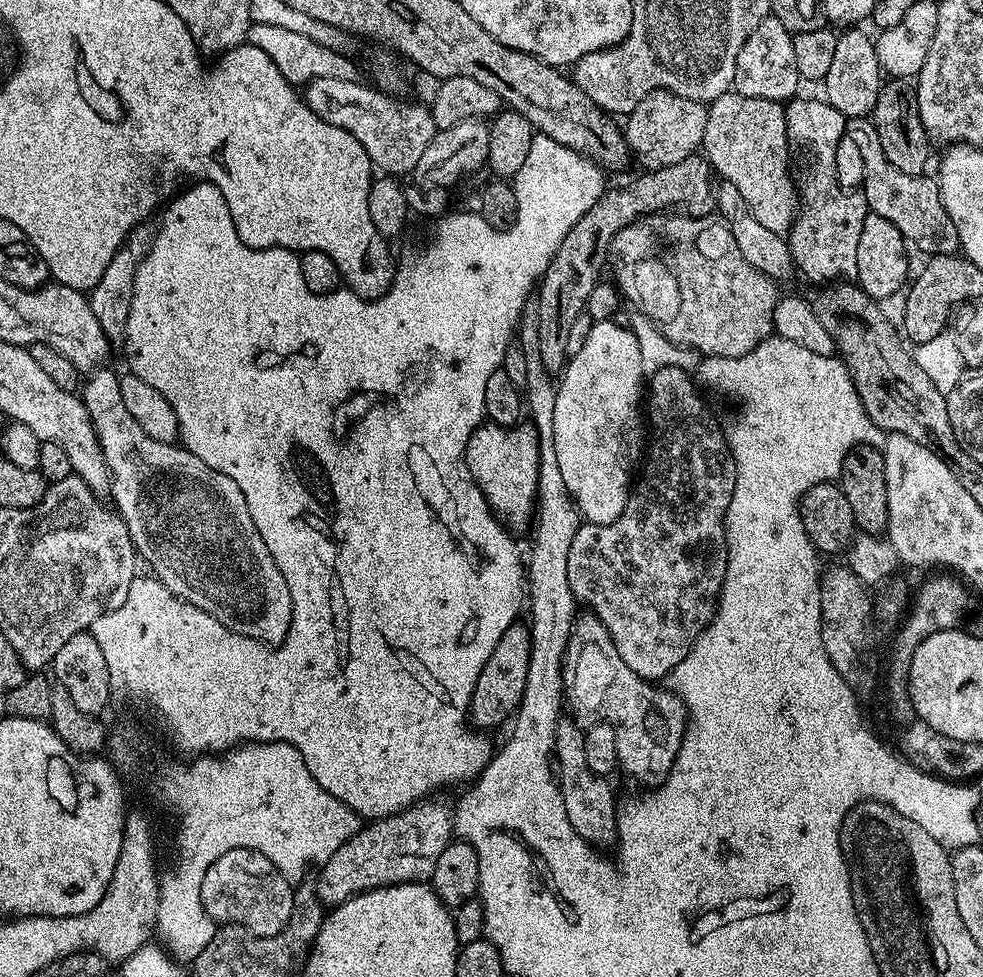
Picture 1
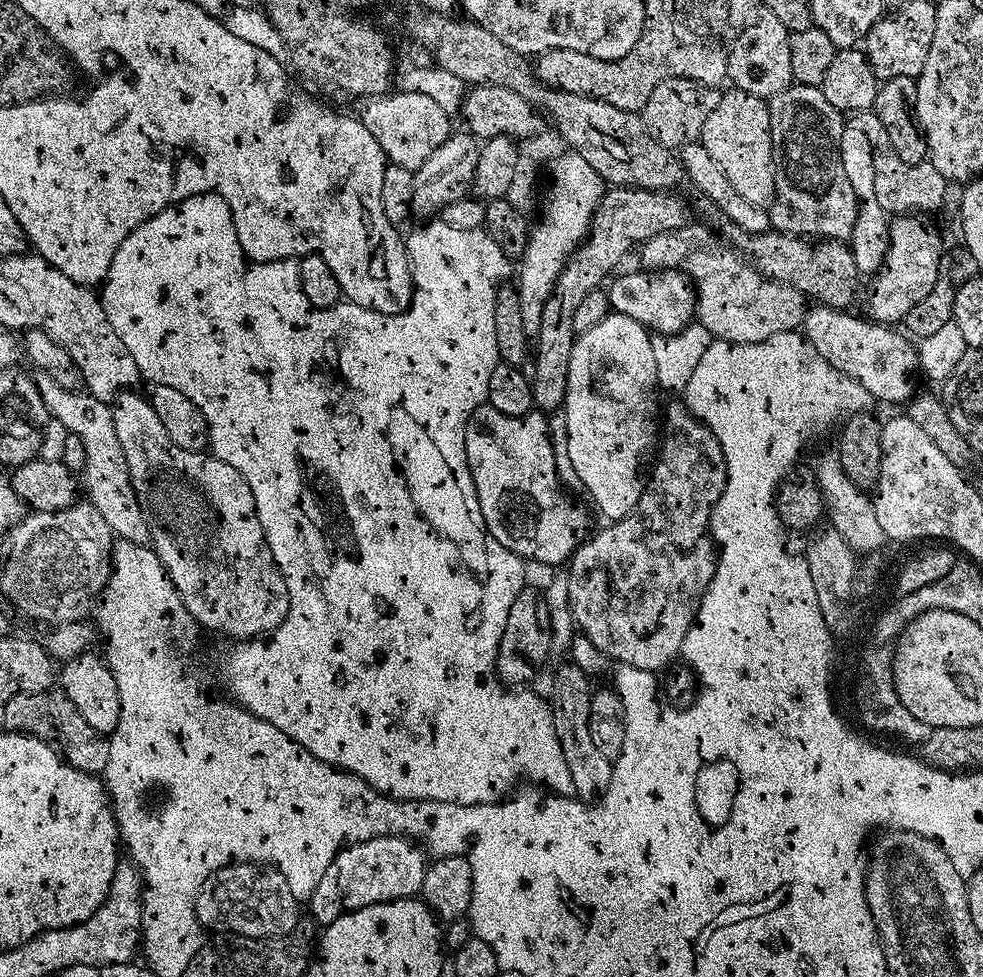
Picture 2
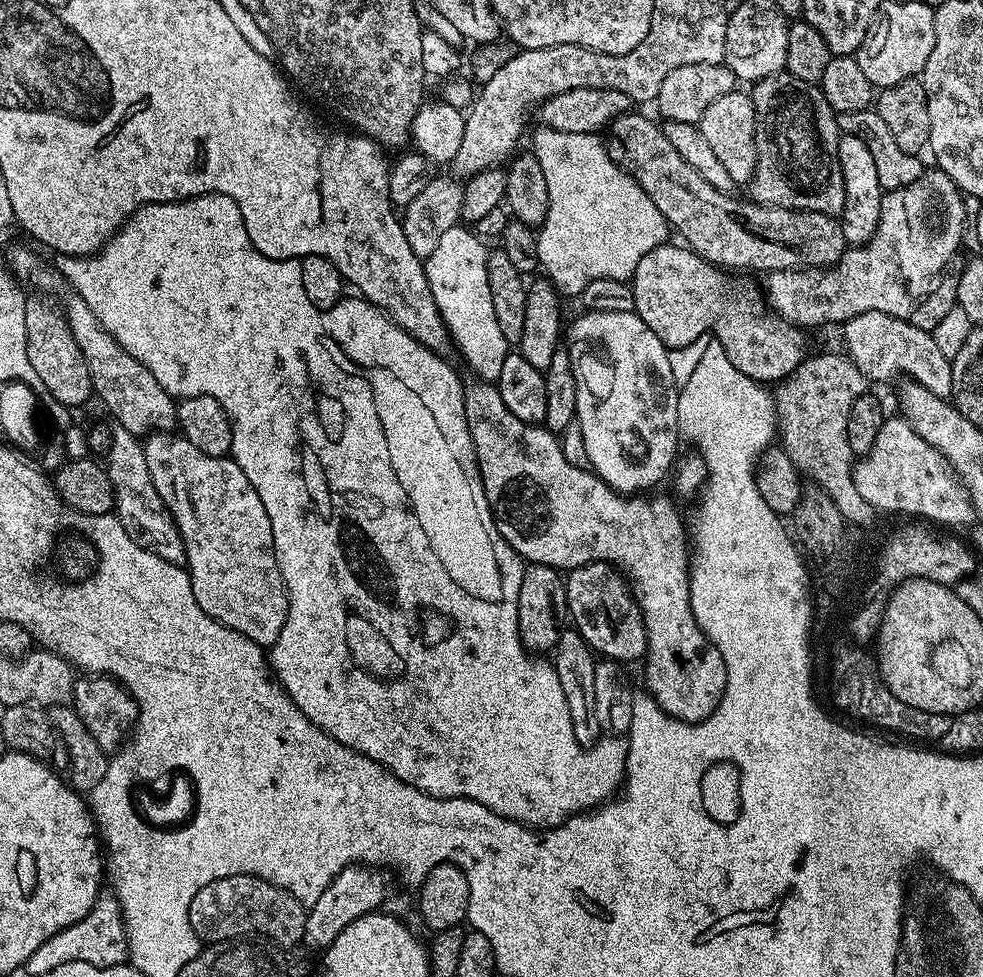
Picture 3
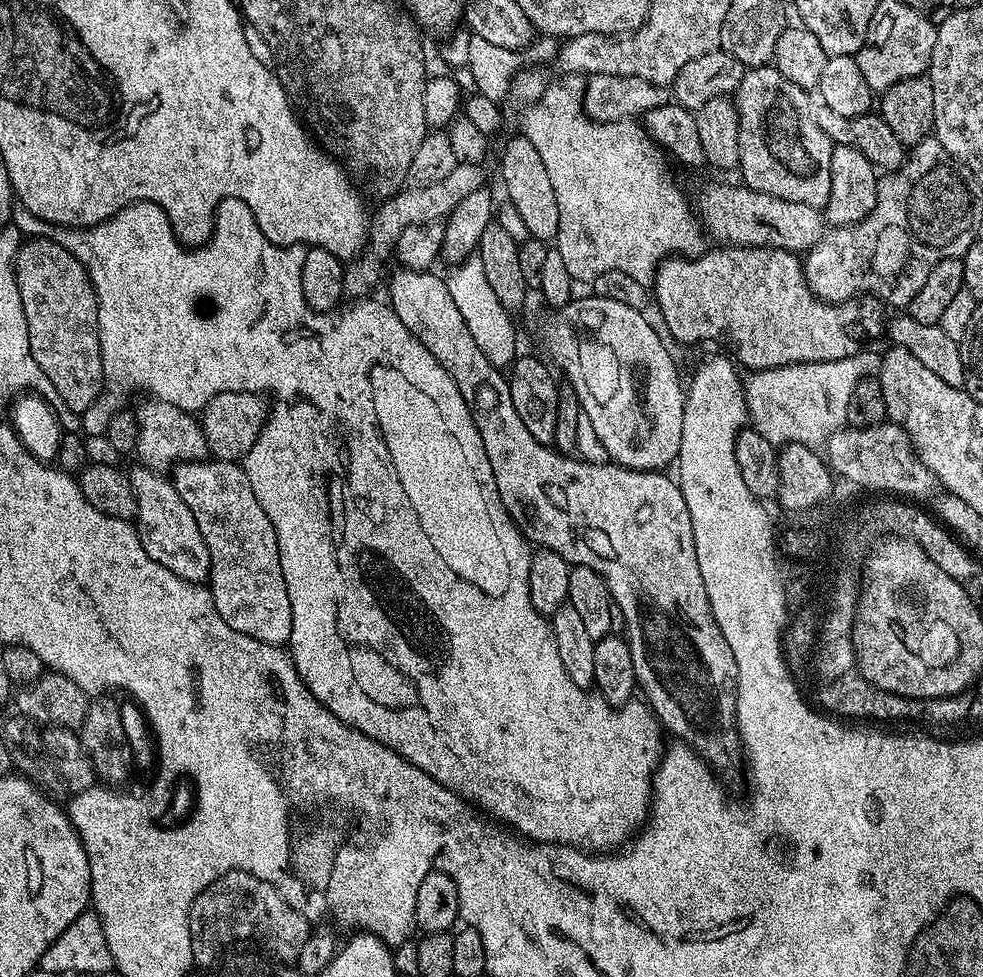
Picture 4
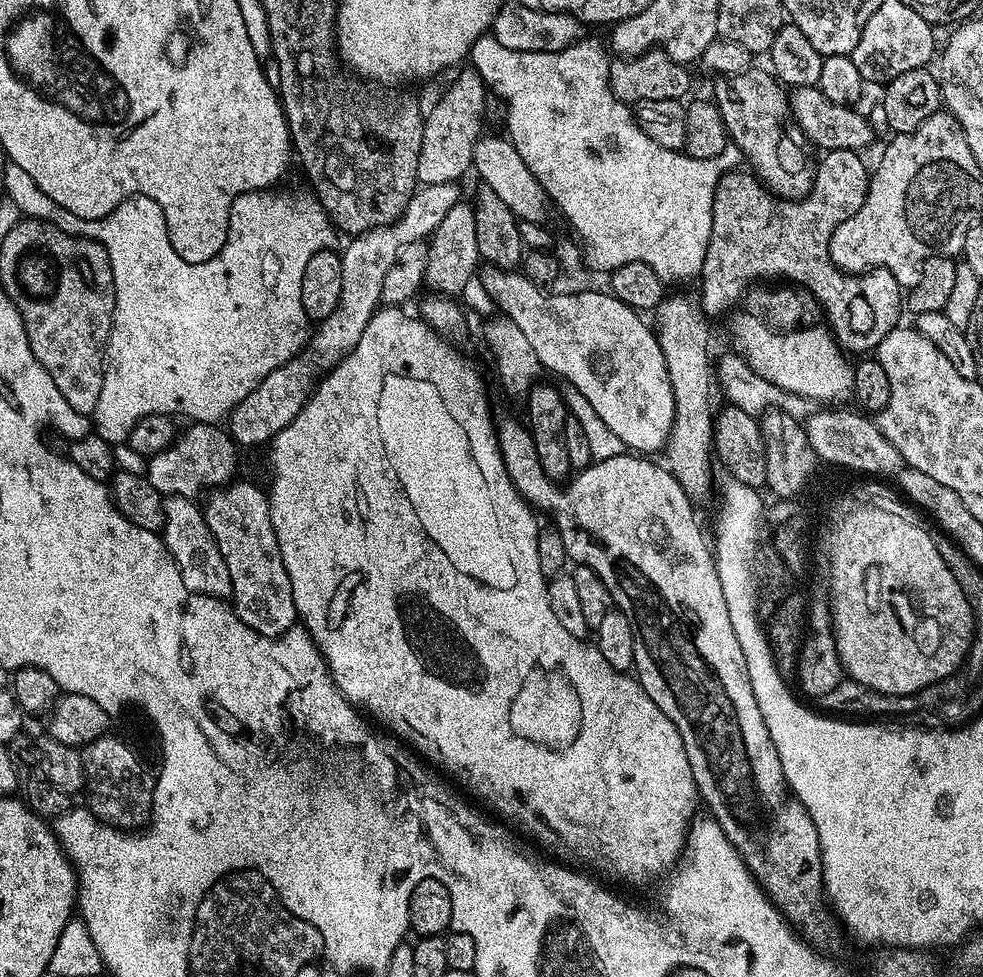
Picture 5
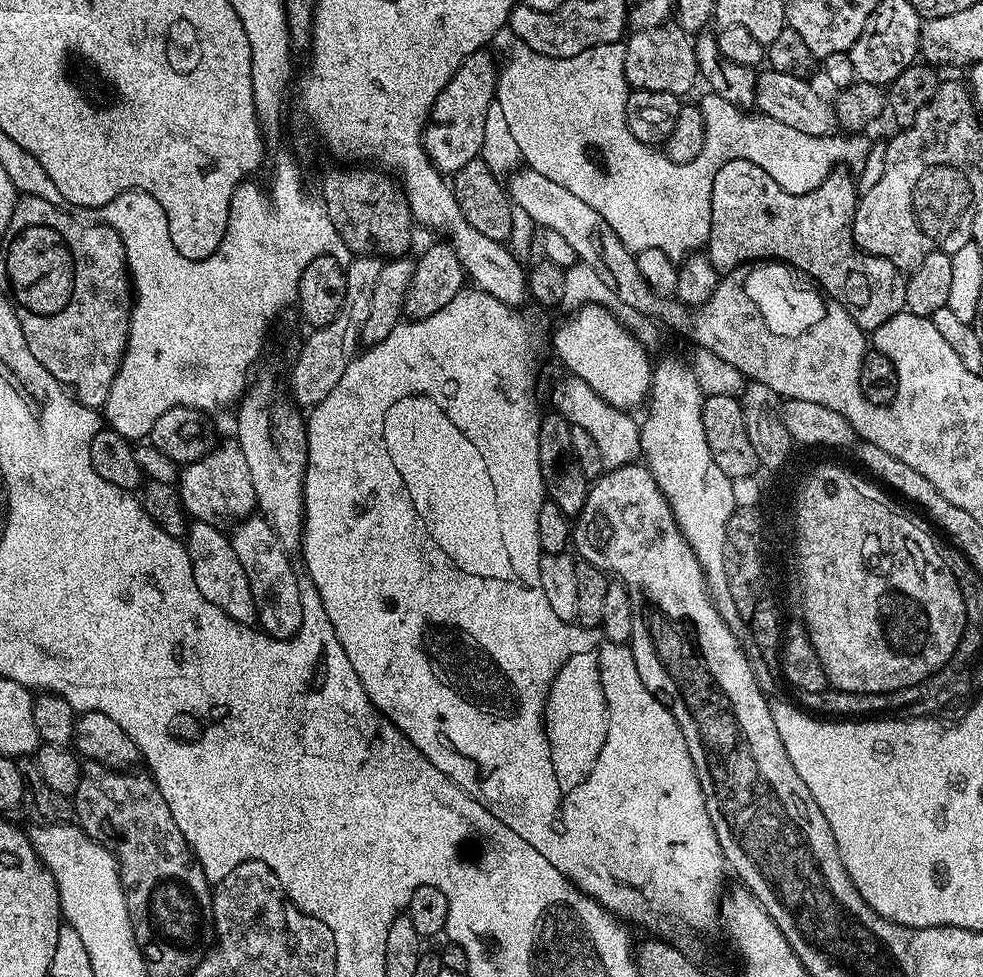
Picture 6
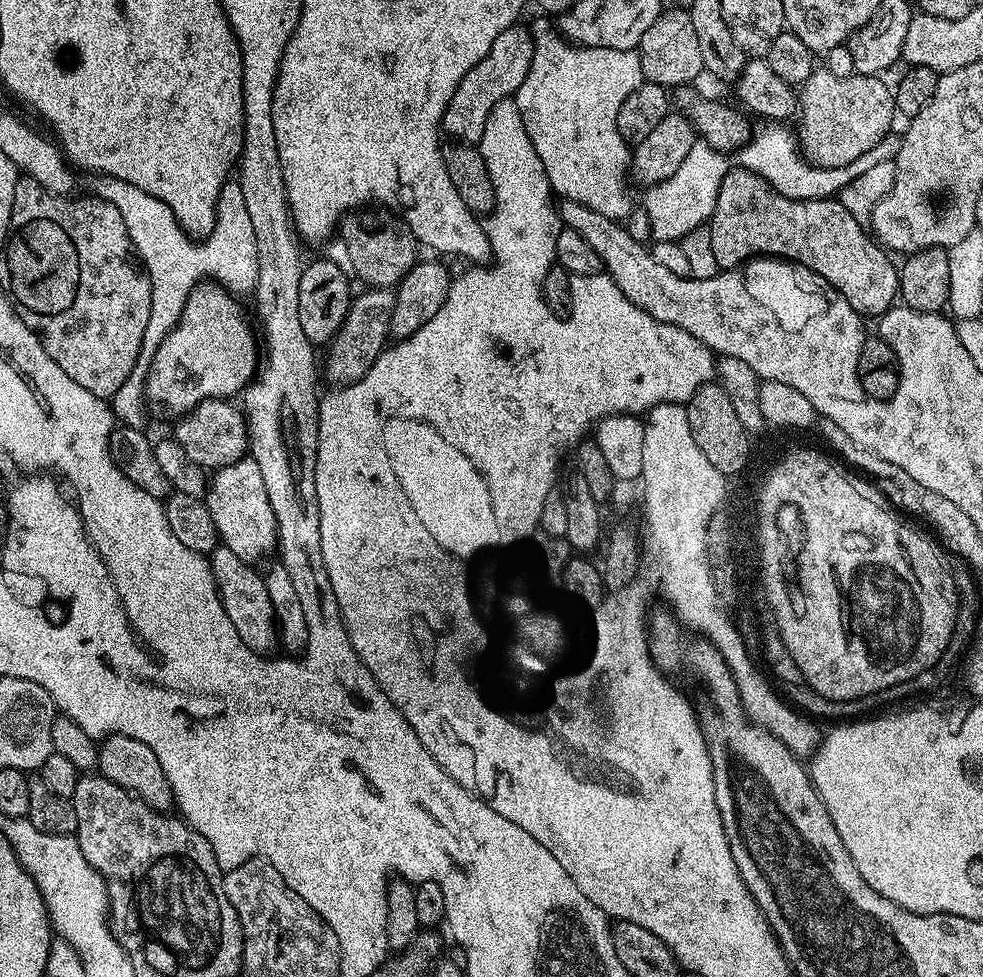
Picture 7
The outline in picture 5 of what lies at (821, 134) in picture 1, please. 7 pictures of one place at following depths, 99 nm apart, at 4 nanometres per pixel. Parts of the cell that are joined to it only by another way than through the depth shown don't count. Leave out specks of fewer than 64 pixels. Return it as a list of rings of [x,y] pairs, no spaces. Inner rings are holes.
[[[749,70],[737,76],[727,77],[728,88],[722,89],[720,97],[715,97],[714,102],[722,114],[722,122],[728,131],[729,141],[745,161],[748,159],[752,163],[750,168],[756,179],[779,199],[802,200],[810,194],[812,183],[816,180],[817,161],[808,157],[810,145],[802,129],[792,119],[792,105],[789,97],[780,96],[782,91],[780,81],[772,75],[771,71],[756,71]]]

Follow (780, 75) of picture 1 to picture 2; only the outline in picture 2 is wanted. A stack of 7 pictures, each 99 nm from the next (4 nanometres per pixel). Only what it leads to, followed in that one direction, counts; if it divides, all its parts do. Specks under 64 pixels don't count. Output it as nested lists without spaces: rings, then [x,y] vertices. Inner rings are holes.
[[[761,11],[745,24],[738,38],[728,50],[728,80],[732,88],[740,88],[746,94],[771,98],[793,84],[790,70],[790,33],[774,14]]]

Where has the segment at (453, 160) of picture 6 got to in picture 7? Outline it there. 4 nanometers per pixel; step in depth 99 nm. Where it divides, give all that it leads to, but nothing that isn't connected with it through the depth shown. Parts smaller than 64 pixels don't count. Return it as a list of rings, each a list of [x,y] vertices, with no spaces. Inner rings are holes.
[[[513,26],[502,30],[498,38],[494,38],[494,46],[490,46],[490,54],[482,58],[458,82],[458,90],[454,90],[454,98],[446,106],[446,114],[442,125],[443,131],[452,135],[451,139],[473,146],[479,145],[482,130],[486,130],[486,118],[490,118],[490,110],[498,102],[509,99],[522,86],[522,78],[530,70],[530,62],[534,58],[536,41],[527,27]]]

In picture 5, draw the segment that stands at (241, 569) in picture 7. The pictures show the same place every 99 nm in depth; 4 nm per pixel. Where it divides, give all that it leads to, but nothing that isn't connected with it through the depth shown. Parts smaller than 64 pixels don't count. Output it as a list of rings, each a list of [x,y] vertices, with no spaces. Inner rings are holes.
[[[170,496],[163,501],[162,539],[182,574],[182,582],[186,590],[203,596],[231,597],[230,570],[226,570],[222,550],[218,550],[218,542],[214,542],[214,534],[210,534],[210,526],[206,526],[203,507],[196,503],[195,499],[186,496]]]

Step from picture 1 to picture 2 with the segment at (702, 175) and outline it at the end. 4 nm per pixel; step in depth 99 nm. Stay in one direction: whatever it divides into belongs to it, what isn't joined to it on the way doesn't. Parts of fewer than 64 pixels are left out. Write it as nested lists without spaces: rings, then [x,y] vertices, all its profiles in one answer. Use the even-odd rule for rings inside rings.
[[[612,186],[598,202],[592,215],[592,224],[588,227],[588,235],[575,254],[564,263],[550,298],[546,298],[546,306],[542,306],[542,322],[534,337],[534,359],[530,364],[532,403],[539,411],[551,414],[564,407],[566,382],[570,374],[568,363],[578,335],[574,330],[574,310],[578,310],[586,294],[597,291],[613,275],[611,272],[632,247],[633,251],[645,240],[663,232],[677,232],[690,223],[688,204],[676,195],[680,194],[672,190],[655,192],[649,188]]]

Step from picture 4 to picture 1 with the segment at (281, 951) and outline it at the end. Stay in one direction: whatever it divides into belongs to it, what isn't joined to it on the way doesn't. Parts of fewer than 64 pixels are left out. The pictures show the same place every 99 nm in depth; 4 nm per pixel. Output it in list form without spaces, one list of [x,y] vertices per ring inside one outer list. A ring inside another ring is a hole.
[[[235,848],[222,854],[222,858],[218,858],[218,862],[210,866],[210,870],[206,870],[206,878],[202,878],[198,904],[203,915],[205,912],[208,915],[205,917],[217,925],[237,924],[250,930],[255,936],[273,936],[290,922],[290,914],[294,906],[293,891],[293,885],[289,884],[285,876],[276,869],[274,862],[266,858],[266,854],[249,848]]]

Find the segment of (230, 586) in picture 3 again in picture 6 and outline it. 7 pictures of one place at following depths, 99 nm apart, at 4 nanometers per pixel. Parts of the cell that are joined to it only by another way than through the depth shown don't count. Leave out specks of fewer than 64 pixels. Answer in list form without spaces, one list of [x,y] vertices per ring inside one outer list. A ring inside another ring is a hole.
[[[253,514],[231,529],[230,539],[234,554],[246,572],[246,582],[254,594],[258,608],[258,624],[262,631],[275,640],[290,640],[302,626],[302,598],[300,580],[288,561],[289,549],[276,536],[263,515]]]

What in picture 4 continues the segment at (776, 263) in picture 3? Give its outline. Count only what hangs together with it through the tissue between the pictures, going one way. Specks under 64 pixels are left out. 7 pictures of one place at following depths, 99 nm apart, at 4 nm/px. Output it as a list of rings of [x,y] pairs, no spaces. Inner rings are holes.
[[[708,184],[694,196],[694,208],[698,213],[699,223],[703,231],[713,236],[720,246],[734,248],[781,248],[797,254],[807,253],[813,248],[826,231],[826,220],[821,209],[806,206],[803,202],[786,202],[786,198],[774,198],[774,194],[762,194],[747,186],[735,188],[732,184]]]

